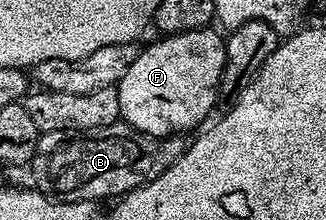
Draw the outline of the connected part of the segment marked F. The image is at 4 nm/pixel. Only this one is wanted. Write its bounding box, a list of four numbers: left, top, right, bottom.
[120,27,225,138]

